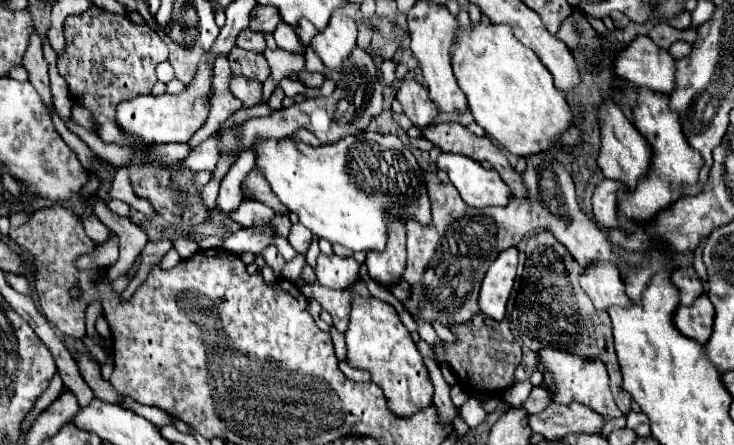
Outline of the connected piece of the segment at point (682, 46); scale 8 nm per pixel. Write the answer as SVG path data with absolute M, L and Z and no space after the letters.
M678 40L670 46L668 52L677 61L689 55L691 50L692 50L692 44L689 44L688 42L683 40Z

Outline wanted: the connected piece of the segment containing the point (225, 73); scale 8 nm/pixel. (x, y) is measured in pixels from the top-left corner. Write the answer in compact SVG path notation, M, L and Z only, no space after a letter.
M217 57L215 61L215 79L213 79L213 97L211 97L211 113L207 123L191 137L189 145L195 149L201 141L209 139L215 131L219 131L219 125L231 117L237 109L241 109L241 101L237 101L229 91L229 79L231 79L231 67L227 57Z

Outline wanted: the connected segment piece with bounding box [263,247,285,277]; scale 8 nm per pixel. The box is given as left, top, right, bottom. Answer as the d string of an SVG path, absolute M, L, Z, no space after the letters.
M267 247L267 249L263 251L263 257L265 257L265 263L271 265L273 271L275 271L277 277L279 277L279 275L281 275L281 269L283 269L283 265L285 265L285 259L281 257L281 253L279 253L275 247Z

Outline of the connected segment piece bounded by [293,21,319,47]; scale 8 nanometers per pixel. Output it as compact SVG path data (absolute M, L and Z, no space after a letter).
M299 21L299 25L293 25L293 31L297 33L303 47L307 47L311 43L311 37L315 37L319 33L309 21Z

